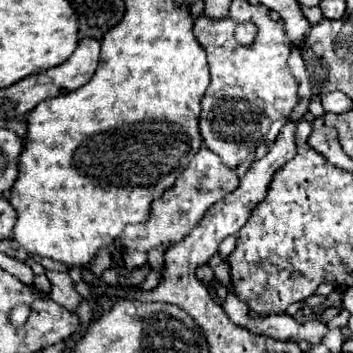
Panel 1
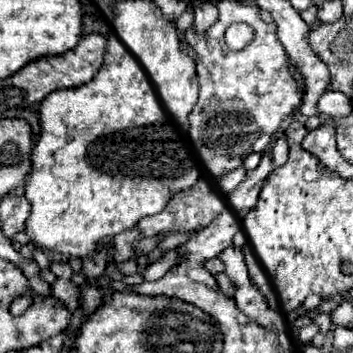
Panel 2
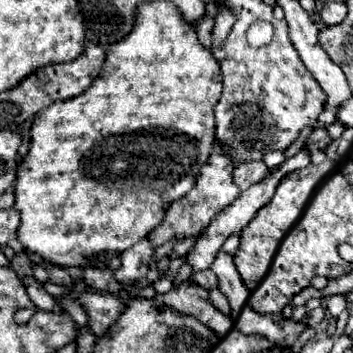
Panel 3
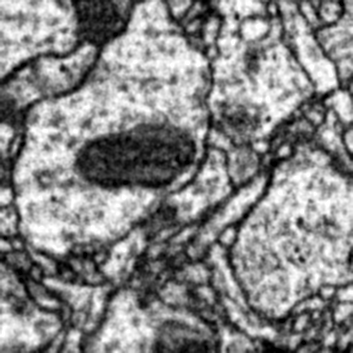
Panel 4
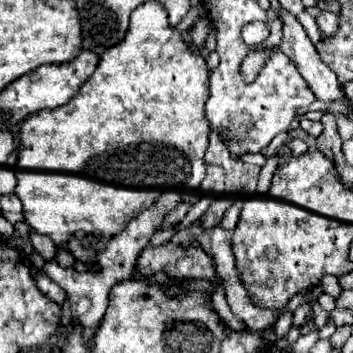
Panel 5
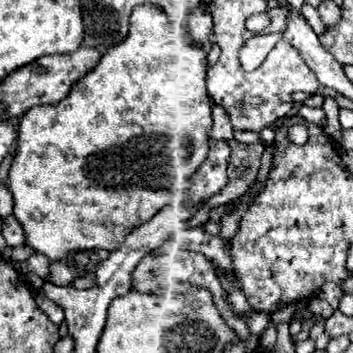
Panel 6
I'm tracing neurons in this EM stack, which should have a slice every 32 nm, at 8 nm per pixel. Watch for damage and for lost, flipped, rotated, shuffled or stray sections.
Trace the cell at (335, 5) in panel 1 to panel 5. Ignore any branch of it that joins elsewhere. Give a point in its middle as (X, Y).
(328, 22)

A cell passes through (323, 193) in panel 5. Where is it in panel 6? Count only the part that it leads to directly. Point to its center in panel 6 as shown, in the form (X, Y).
(294, 237)

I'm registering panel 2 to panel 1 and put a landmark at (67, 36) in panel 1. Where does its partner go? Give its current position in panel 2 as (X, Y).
(69, 26)

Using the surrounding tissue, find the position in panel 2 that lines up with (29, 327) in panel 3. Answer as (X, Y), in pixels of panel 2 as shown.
(26, 315)

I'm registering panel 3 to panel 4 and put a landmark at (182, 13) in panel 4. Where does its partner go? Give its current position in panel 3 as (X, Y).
(193, 19)

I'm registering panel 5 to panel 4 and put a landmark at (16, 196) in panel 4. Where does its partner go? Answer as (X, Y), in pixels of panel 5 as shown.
(18, 182)

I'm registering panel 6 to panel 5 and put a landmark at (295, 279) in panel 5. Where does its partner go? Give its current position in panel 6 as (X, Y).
(294, 285)

